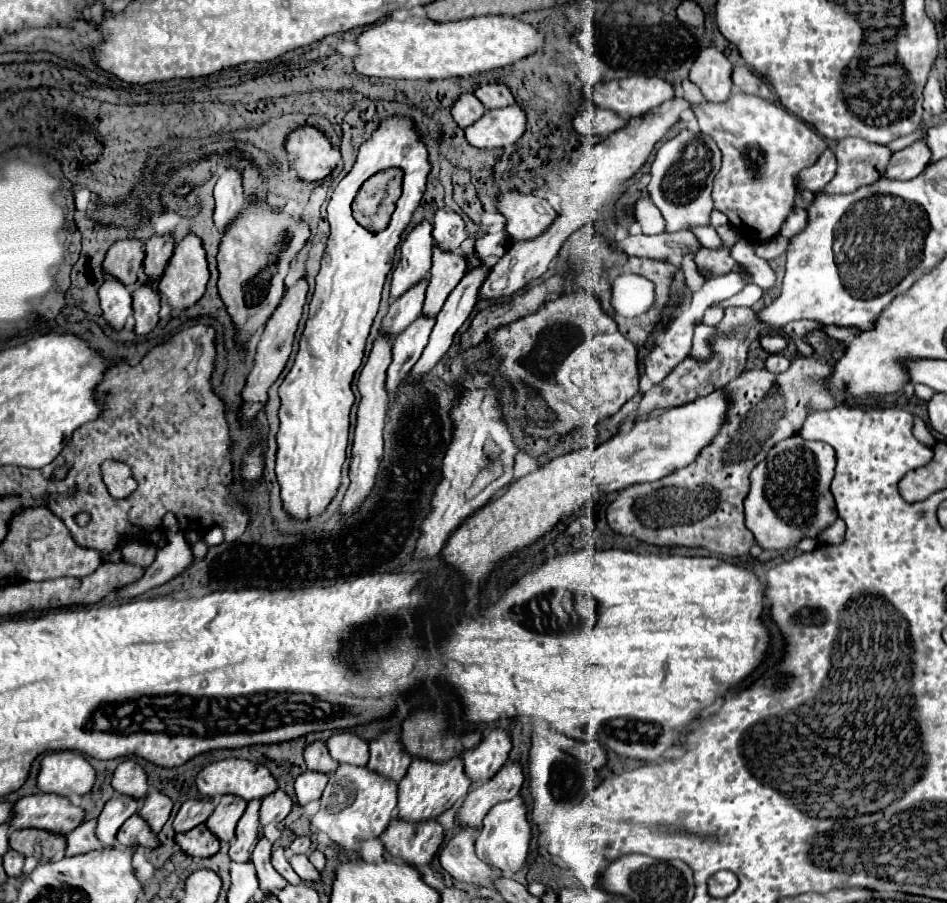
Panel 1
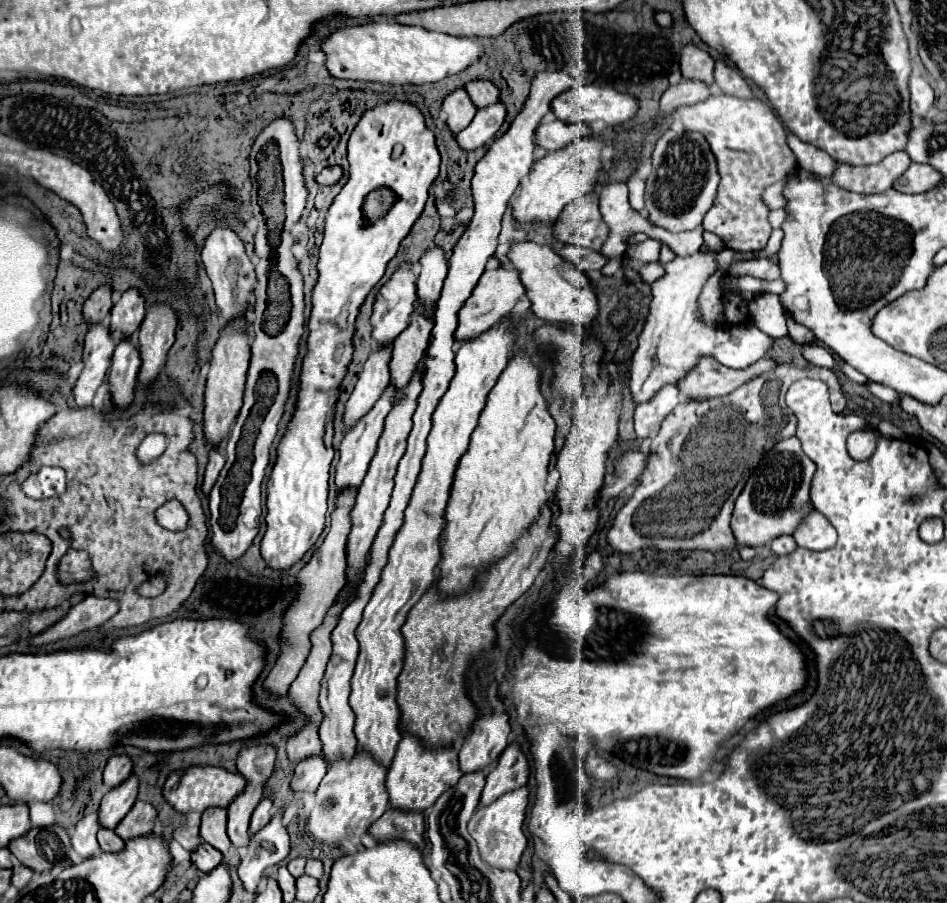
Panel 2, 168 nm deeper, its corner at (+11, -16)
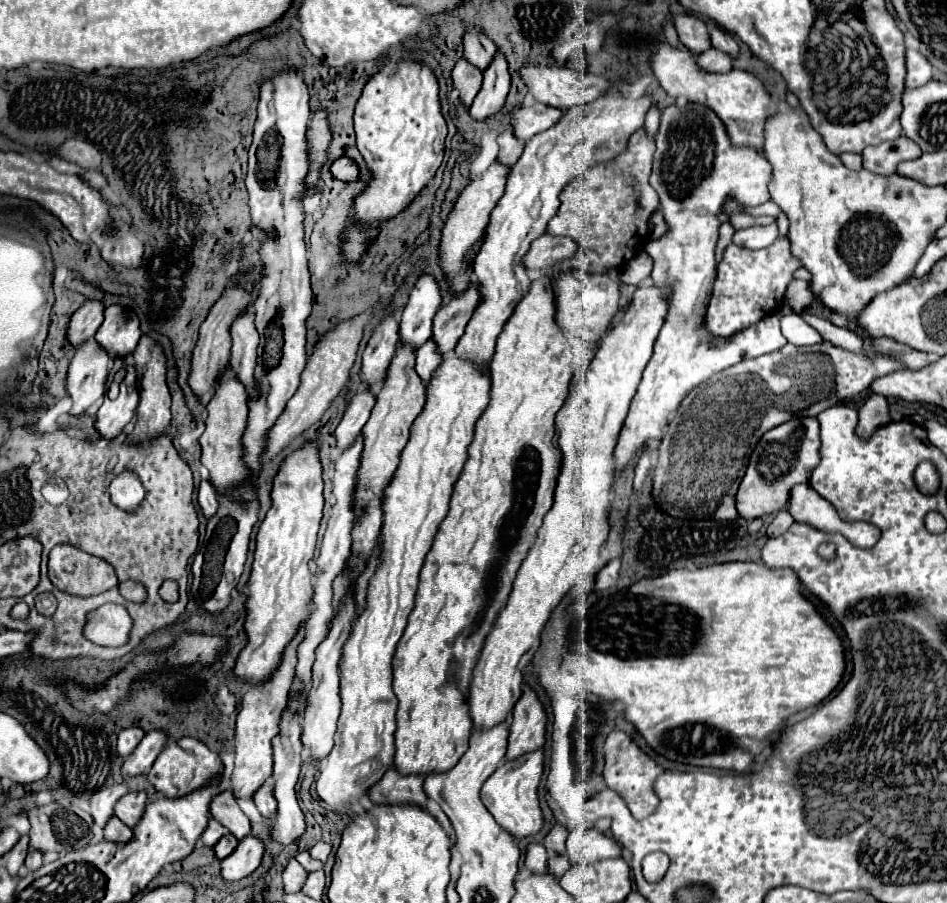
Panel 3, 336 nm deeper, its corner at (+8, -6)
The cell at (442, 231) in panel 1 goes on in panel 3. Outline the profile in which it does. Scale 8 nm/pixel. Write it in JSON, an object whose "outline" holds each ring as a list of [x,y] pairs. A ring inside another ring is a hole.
{"outline":[[[423,274],[415,288],[411,290],[411,298],[401,314],[399,322],[399,340],[401,344],[409,344],[413,350],[425,344],[431,338],[433,316],[441,306],[439,284],[433,276]]]}

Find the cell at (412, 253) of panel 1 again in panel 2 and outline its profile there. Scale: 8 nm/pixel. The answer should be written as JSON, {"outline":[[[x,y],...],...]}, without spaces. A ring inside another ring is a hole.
{"outline":[[[402,264],[398,272],[380,288],[372,314],[372,338],[376,344],[388,344],[394,340],[410,322],[410,314],[414,310],[416,274],[412,264]]]}

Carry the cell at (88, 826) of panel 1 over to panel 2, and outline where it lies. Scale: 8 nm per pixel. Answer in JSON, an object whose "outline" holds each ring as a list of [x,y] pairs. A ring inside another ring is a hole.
{"outline":[[[88,814],[76,824],[76,832],[72,836],[72,848],[76,854],[82,858],[90,858],[100,852],[100,846],[96,842],[96,832],[100,830],[98,826],[98,814]]]}

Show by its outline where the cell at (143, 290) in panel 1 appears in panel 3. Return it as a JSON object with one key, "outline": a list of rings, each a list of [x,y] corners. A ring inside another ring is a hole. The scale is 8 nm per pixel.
{"outline":[[[115,358],[115,364],[109,372],[109,384],[115,380],[115,374],[125,368],[127,374],[119,384],[119,398],[117,400],[109,400],[101,404],[99,412],[97,412],[97,420],[95,420],[95,430],[99,432],[99,436],[103,440],[113,440],[117,438],[123,428],[131,422],[131,418],[135,416],[135,408],[139,404],[139,390],[135,384],[135,368],[131,368],[125,360]]]}

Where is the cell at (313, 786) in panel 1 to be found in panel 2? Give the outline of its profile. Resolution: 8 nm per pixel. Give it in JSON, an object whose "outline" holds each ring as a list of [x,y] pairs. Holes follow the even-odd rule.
{"outline":[[[322,756],[302,760],[296,766],[296,772],[292,776],[292,784],[290,784],[292,792],[310,792],[310,794],[314,794],[320,780],[326,774],[326,770],[328,770],[328,764]]]}

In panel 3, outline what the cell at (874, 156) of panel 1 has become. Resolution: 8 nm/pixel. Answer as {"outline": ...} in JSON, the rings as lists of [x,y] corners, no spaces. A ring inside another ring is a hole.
{"outline":[[[899,136],[897,140],[883,142],[879,146],[869,146],[863,150],[863,166],[875,174],[889,176],[895,172],[895,166],[903,160],[913,160],[921,154],[921,148],[909,138]]]}

